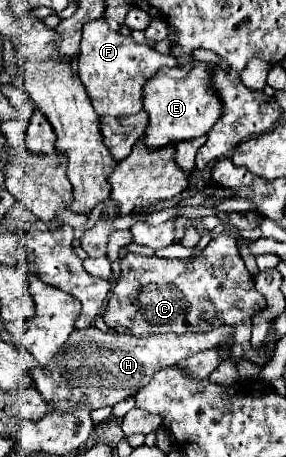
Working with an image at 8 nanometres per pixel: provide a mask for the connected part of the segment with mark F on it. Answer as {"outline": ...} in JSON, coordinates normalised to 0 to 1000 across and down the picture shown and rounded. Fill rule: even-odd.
{"outline":[[[360,39],[290,57],[276,171],[346,254],[451,254],[493,245],[500,188],[563,144],[619,144],[619,131],[598,118],[486,101],[455,77],[434,79],[388,66]]]}

